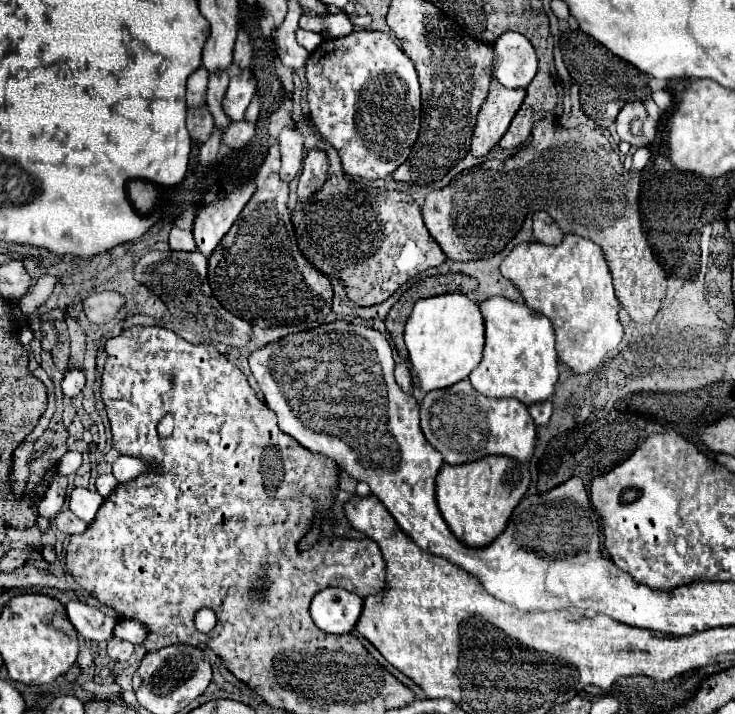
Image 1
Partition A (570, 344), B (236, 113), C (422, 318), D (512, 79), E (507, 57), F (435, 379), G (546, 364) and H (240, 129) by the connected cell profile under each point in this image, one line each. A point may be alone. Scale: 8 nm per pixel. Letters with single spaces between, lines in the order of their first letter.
A
B
C F
D E
G
H

